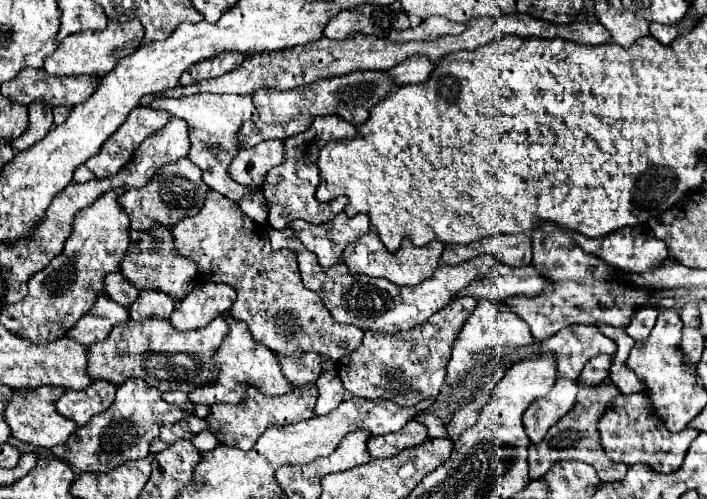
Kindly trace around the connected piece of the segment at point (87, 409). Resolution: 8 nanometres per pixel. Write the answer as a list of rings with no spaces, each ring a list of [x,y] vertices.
[[[96,380],[82,391],[64,391],[64,395],[56,401],[56,409],[66,419],[76,421],[76,425],[88,423],[92,415],[106,411],[114,401],[114,383]]]

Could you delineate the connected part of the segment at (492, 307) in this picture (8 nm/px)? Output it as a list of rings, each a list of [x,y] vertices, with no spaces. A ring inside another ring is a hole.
[[[478,299],[478,305],[476,305],[474,313],[468,317],[468,321],[464,323],[458,339],[454,341],[452,359],[448,363],[446,383],[448,385],[458,385],[462,381],[462,377],[466,375],[466,371],[478,363],[478,359],[500,357],[506,349],[516,349],[516,347],[530,345],[532,339],[534,337],[530,333],[528,323],[524,319],[520,319],[520,315],[516,315],[508,303],[494,303],[490,299]]]

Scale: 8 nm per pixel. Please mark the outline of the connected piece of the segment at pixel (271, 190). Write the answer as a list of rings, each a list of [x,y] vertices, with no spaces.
[[[326,115],[326,117],[316,117],[306,131],[300,135],[292,135],[284,141],[284,161],[276,167],[272,167],[266,173],[266,179],[262,183],[262,193],[268,203],[268,223],[274,229],[284,229],[290,221],[294,219],[304,219],[308,223],[326,223],[334,219],[340,211],[344,211],[348,199],[346,197],[336,197],[328,203],[322,203],[316,199],[316,185],[320,183],[320,169],[318,169],[318,153],[334,141],[350,141],[358,133],[354,123],[344,121],[338,115]]]

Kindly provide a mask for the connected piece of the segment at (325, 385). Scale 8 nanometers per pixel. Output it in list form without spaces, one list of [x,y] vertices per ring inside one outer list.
[[[332,371],[332,373],[320,375],[320,399],[316,401],[314,415],[330,413],[344,399],[346,399],[346,389],[342,387],[342,381],[338,379],[338,373]]]

